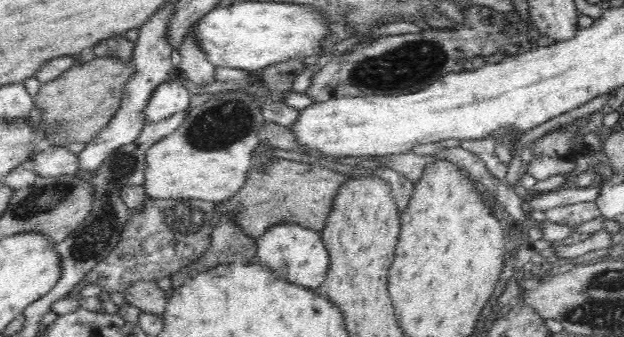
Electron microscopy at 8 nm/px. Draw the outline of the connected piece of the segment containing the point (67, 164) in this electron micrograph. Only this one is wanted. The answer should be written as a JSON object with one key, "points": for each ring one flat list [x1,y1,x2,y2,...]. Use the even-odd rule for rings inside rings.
{"points":[[51,146,38,153,34,161,26,162,24,167,38,177,57,178,63,175,79,174,80,159,70,152,67,146]]}

